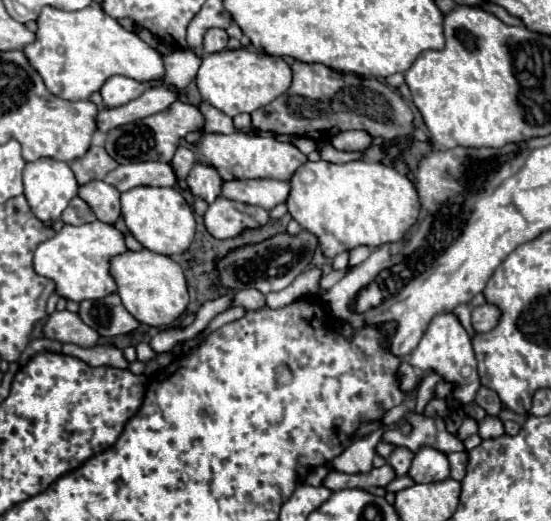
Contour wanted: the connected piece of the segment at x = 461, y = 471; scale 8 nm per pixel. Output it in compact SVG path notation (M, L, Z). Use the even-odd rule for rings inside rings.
M467 451L449 453L449 467L451 467L451 477L453 477L453 479L461 481L461 479L465 477L467 461L469 461L469 453L467 453Z

